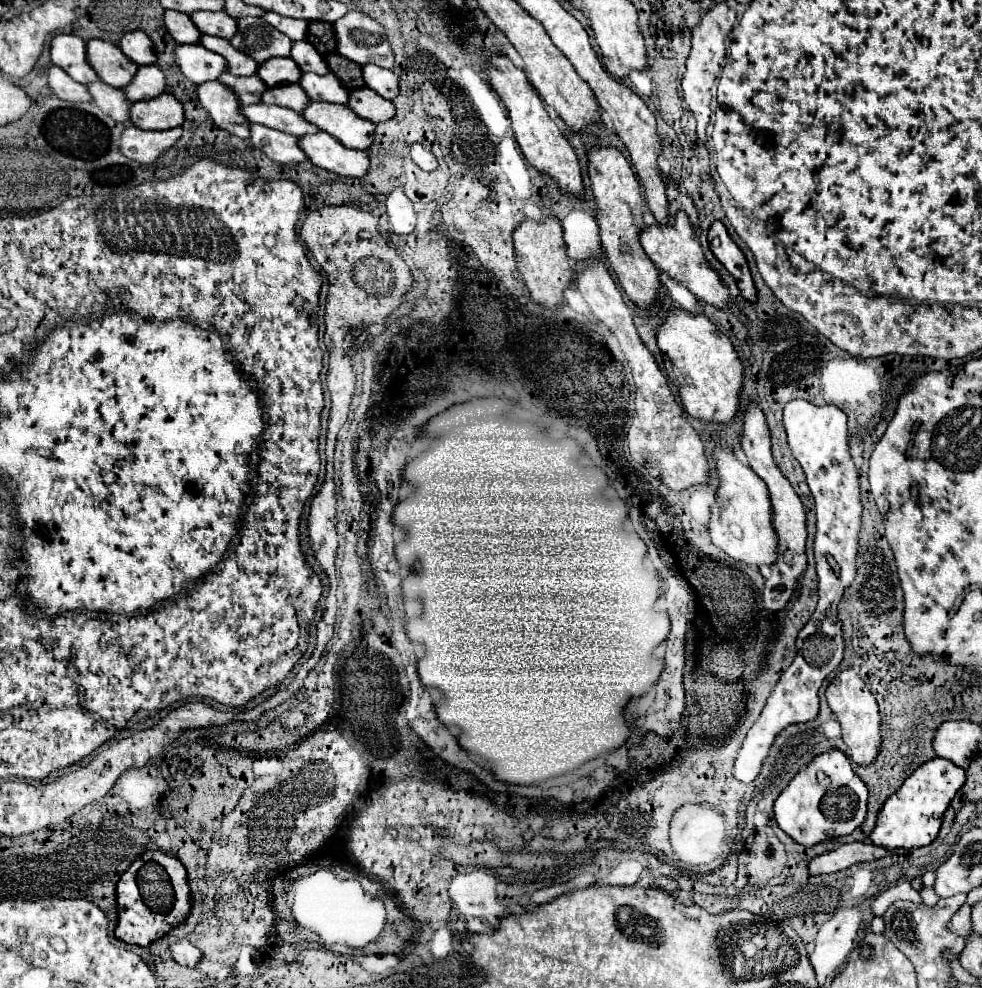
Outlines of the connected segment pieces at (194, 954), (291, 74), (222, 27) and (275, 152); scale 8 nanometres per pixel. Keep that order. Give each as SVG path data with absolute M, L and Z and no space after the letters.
M177 940L169 946L169 952L171 952L171 958L183 966L195 966L201 958L199 950L189 942L189 940Z
M271 58L265 60L263 64L259 64L257 68L257 76L261 78L261 82L265 82L269 88L271 86L279 86L279 84L287 84L287 82L299 82L299 74L303 74L295 62L291 58Z
M193 12L193 14L189 14L189 18L201 34L219 36L219 38L229 40L237 30L235 20L227 18L227 14L223 14L223 12Z
M251 124L251 144L261 150L263 154L267 154L267 158L271 158L273 162L279 164L289 164L289 162L303 162L307 160L307 156L299 150L297 146L297 136L289 136L283 134L279 130L271 130L265 128L261 124Z

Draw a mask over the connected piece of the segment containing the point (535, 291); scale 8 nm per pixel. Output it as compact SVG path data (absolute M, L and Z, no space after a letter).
M553 214L545 216L539 222L527 218L515 228L513 244L515 244L515 256L517 256L515 258L517 270L521 272L525 286L531 292L531 298L537 304L543 304L545 308L555 308L563 300L563 290L569 286L573 276L573 268L569 266L567 250L563 246L563 232L561 232L559 220Z

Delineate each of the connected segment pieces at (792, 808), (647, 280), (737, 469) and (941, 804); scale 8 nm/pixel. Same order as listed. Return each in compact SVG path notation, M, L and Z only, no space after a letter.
M831 748L815 756L805 768L801 768L793 780L785 786L773 806L777 826L795 842L813 846L821 840L851 834L867 814L867 786L853 772L847 756Z
M587 146L587 170L591 178L591 192L597 202L597 224L603 254L607 256L609 266L617 274L625 294L637 306L651 306L659 290L659 276L655 264L649 260L649 256L639 244L639 232L645 226L643 216L647 212L639 192L639 182L631 172L629 162L615 146Z
M717 442L717 446L713 448L713 460L719 478L715 504L711 508L711 518L709 518L709 534L713 544L735 560L753 566L761 566L761 564L769 566L777 558L775 556L777 536L771 526L771 504L765 482L749 466L739 462L735 452L721 442Z
M933 758L925 764L921 764L905 782L903 786L891 794L883 808L879 810L879 818L875 822L875 828L869 832L867 840L875 846L883 846L887 850L899 850L899 848L919 848L927 846L935 840L941 816L947 810L951 798L965 782L965 770L951 764L945 758Z

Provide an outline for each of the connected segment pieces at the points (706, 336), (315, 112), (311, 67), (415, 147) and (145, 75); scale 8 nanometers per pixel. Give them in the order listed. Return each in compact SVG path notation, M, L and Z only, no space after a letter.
M673 308L657 328L657 344L671 364L671 368L665 370L679 390L685 412L705 422L729 422L737 412L743 382L743 366L731 340L719 332L707 316Z
M309 102L303 110L303 118L337 138L347 148L367 150L371 146L371 134L375 126L369 120L357 118L357 114L343 104Z
M305 40L293 42L291 46L291 58L297 62L297 66L303 72L315 72L315 74L327 74L327 66L323 66L323 56Z
M411 144L411 146L409 146L409 156L411 156L411 160L413 160L421 170L425 170L425 172L431 172L431 170L437 168L435 156L433 156L429 150L425 150L421 144Z
M155 64L139 66L133 80L123 88L125 98L129 102L151 100L151 98L159 96L159 92L163 92L163 90L165 90L165 78L163 78L163 72Z

